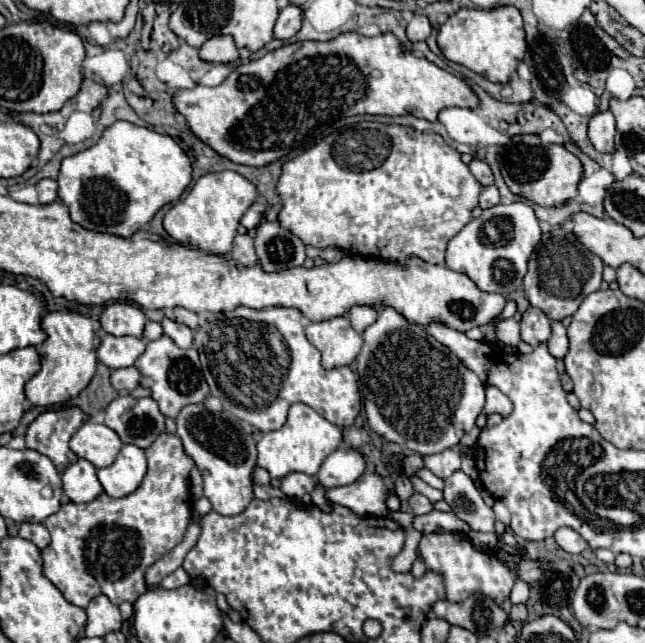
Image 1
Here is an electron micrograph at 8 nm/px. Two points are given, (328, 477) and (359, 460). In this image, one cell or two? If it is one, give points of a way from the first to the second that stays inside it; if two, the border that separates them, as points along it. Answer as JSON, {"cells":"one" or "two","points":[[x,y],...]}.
{"cells":"one","points":[[329,468]]}

